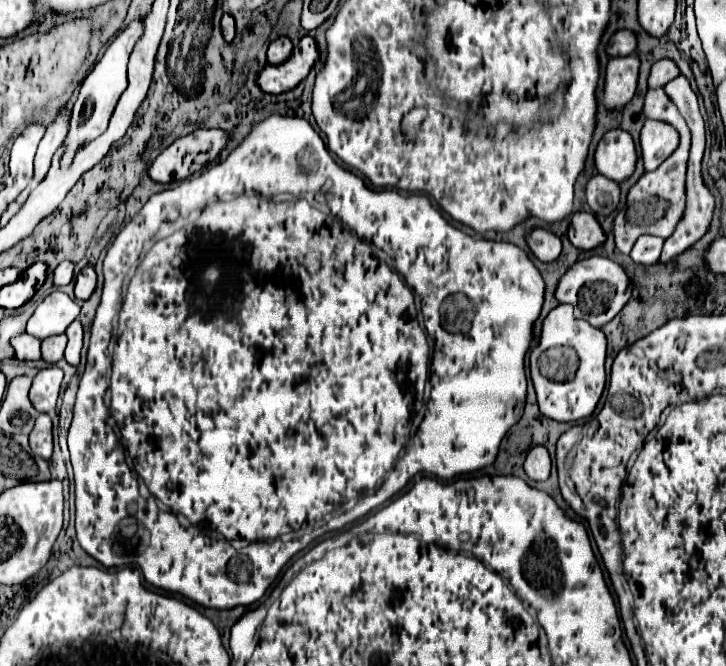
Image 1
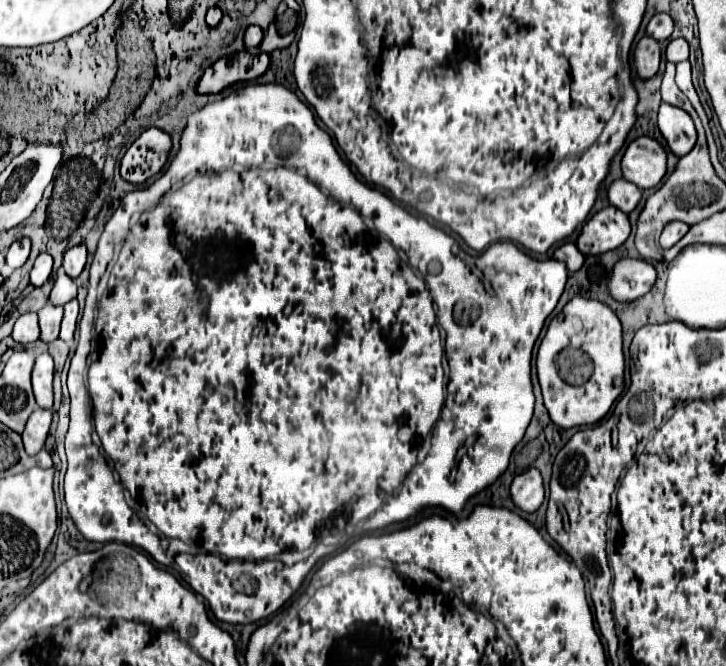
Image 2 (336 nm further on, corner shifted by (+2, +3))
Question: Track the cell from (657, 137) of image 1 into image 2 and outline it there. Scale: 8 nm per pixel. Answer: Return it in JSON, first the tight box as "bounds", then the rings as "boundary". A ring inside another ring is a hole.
{"bounds":[658,104,696,156],"boundary":[[[662,104],[658,110],[658,128],[676,156],[688,154],[696,144],[696,128],[692,118],[682,110]]]}

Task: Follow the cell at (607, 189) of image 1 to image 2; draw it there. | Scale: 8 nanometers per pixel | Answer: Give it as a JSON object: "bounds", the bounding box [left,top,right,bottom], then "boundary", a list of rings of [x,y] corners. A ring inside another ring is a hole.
{"bounds":[608,178,642,214],"boundary":[[[624,178],[614,180],[608,188],[610,204],[626,214],[630,214],[636,208],[636,204],[640,202],[640,196],[642,196],[642,192],[638,190],[638,186],[634,186],[632,182],[628,182]]]}

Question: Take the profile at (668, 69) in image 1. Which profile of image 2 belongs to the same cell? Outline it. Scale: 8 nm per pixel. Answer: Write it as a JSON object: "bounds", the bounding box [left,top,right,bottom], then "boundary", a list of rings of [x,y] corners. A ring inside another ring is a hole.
{"bounds":[666,38,688,64],"boundary":[[[684,38],[670,40],[670,44],[666,46],[666,60],[674,62],[674,64],[688,60],[688,42]]]}

